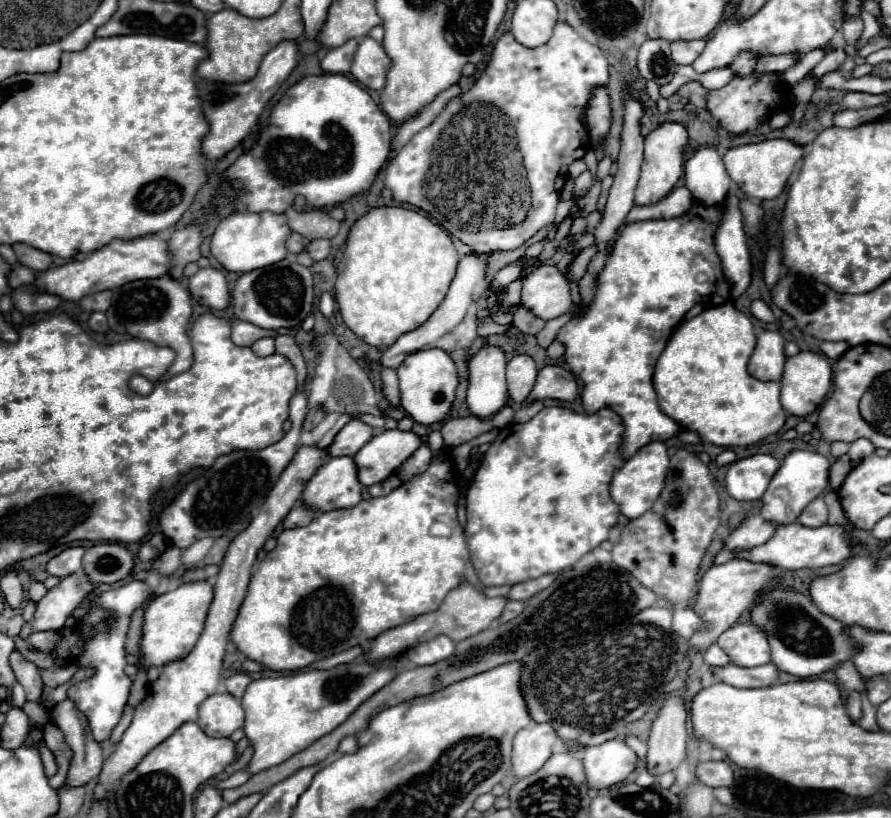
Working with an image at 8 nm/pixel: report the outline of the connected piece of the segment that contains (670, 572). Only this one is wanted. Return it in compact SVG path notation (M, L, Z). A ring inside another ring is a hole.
M684 449L670 457L666 485L648 513L628 521L620 531L620 541L612 549L612 561L632 573L644 587L672 605L672 631L684 641L700 627L694 611L698 597L698 569L708 551L714 531L720 525L718 493L710 479L708 465Z

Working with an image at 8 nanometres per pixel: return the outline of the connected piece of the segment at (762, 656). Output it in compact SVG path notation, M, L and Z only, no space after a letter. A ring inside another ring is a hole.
M738 623L718 637L718 645L730 655L732 663L756 667L770 663L770 643L764 629L754 623Z

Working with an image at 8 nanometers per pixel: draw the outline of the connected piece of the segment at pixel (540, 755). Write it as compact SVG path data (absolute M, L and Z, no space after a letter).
M532 723L514 737L512 767L514 775L528 777L542 769L542 765L552 757L552 747L558 741L558 733L548 723Z

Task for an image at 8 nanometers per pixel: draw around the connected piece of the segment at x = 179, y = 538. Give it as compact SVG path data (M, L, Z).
M296 393L290 399L292 429L278 443L258 451L232 451L228 455L222 455L218 463L210 467L212 473L206 473L190 481L186 489L182 489L158 515L158 525L166 539L178 549L188 549L198 539L226 535L232 523L254 513L258 509L258 503L266 497L272 483L280 477L284 467L294 457L306 409L306 395Z

